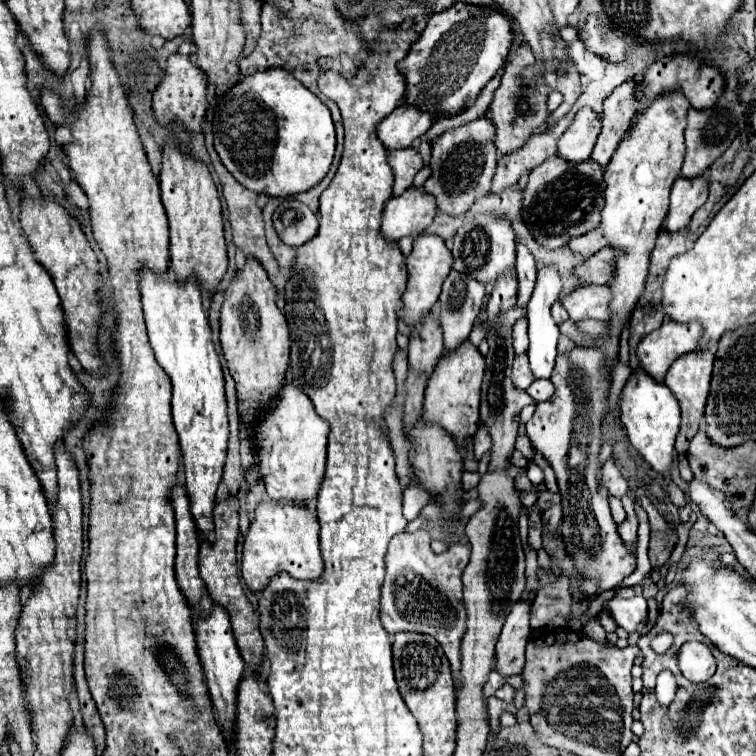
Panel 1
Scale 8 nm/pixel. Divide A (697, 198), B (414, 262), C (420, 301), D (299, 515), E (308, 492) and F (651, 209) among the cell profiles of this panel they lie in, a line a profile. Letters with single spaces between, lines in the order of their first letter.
A
B C
D
E
F

